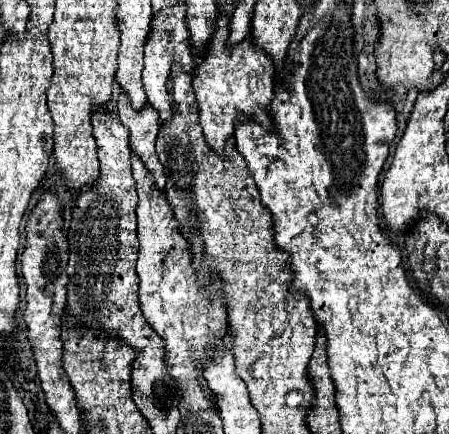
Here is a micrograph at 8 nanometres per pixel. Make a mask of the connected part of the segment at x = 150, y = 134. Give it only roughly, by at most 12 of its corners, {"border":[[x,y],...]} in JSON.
{"border":[[118,98],[120,122],[130,132],[132,152],[164,192],[164,170],[154,150],[158,116],[150,106],[134,112]]}

